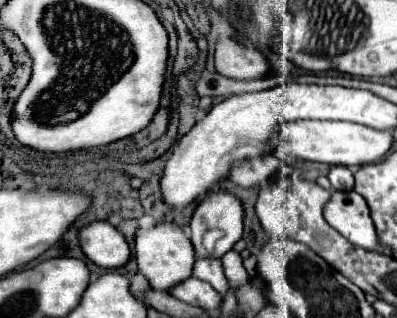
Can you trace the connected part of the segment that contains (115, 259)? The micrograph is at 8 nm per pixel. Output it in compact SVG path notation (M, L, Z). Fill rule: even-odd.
M93 221L79 231L79 247L87 259L105 269L123 267L131 255L125 237L107 221Z

